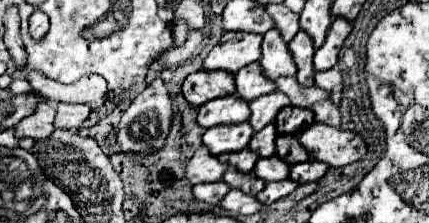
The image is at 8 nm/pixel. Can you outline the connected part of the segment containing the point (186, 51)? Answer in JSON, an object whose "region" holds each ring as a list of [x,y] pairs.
{"region":[[[192,30],[192,32],[188,34],[188,40],[186,40],[182,46],[170,48],[168,52],[164,52],[164,54],[150,66],[148,76],[146,76],[146,84],[150,84],[156,76],[160,76],[160,72],[162,72],[164,68],[172,68],[172,70],[174,70],[176,66],[180,66],[182,62],[186,62],[186,60],[196,52],[196,48],[200,46],[200,42],[202,42],[202,32]]]}

